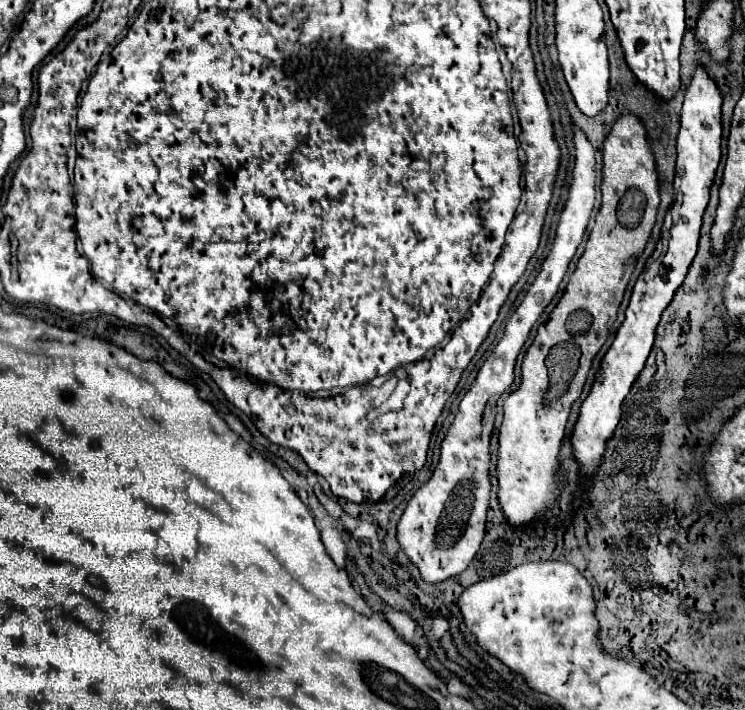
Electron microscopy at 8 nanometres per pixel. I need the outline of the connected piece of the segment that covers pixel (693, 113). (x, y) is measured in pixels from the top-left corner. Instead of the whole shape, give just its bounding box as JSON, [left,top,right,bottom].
[572,68,722,474]

